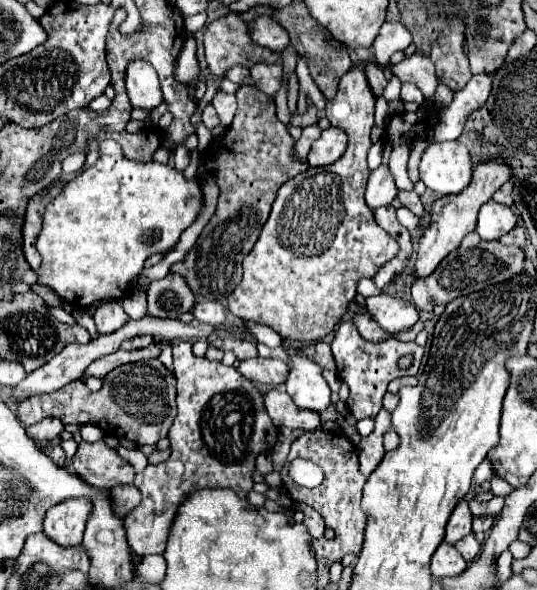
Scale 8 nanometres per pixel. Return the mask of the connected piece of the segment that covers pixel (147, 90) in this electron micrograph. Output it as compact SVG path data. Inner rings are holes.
M133 59L127 65L125 85L127 85L127 95L133 107L155 109L163 101L157 73L153 65L143 59Z

